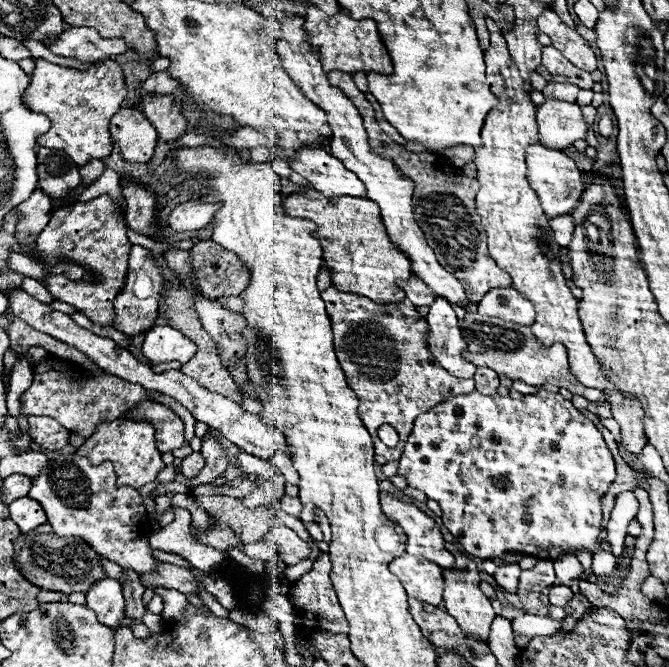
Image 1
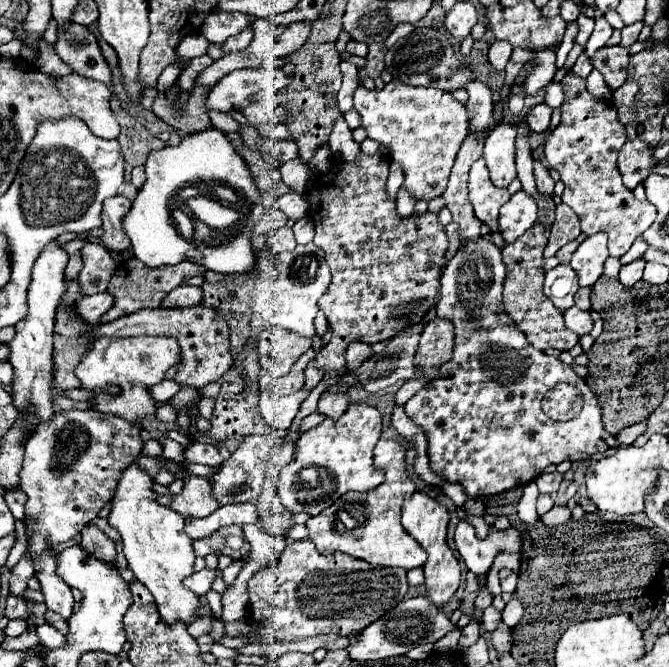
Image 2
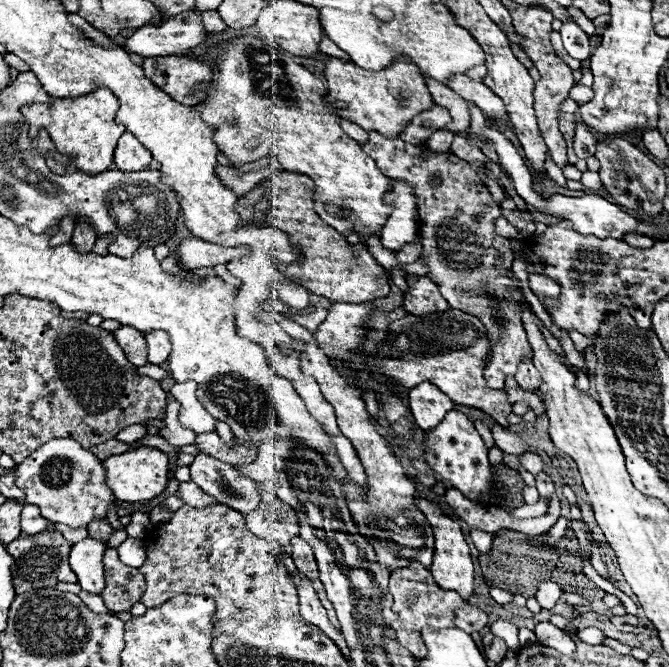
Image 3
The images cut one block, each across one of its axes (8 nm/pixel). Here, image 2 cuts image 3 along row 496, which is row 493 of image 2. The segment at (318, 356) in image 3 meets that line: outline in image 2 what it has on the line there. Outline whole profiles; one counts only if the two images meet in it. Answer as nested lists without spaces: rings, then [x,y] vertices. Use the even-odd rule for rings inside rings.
[[[380,438],[374,448],[374,462],[384,470],[386,480],[370,492],[346,492],[330,508],[306,522],[310,540],[320,552],[338,550],[352,558],[366,560],[376,566],[400,566],[412,570],[424,566],[426,550],[402,528],[402,502],[416,492],[416,484],[406,472],[406,446],[392,438]]]

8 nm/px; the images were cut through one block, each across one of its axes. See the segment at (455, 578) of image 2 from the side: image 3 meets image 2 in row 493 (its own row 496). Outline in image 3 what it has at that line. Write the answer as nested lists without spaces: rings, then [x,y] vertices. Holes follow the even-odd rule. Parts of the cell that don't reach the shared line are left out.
[[[416,492],[414,498],[416,498],[416,506],[426,514],[426,518],[432,524],[432,530],[434,530],[436,544],[434,544],[434,562],[430,566],[430,572],[432,572],[436,584],[442,590],[454,590],[464,600],[468,600],[474,594],[474,564],[472,564],[470,548],[468,548],[468,544],[466,544],[466,540],[460,532],[460,524],[454,522],[450,516],[446,516],[436,504],[426,500],[420,492]]]

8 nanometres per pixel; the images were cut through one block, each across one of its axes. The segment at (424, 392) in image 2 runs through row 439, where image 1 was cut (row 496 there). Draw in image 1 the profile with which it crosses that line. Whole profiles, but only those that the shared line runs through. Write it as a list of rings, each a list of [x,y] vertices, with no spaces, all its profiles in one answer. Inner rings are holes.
[[[472,392],[464,398],[452,398],[448,402],[436,404],[432,410],[426,414],[420,414],[414,422],[414,434],[410,434],[408,444],[404,448],[404,454],[400,458],[400,468],[398,476],[402,476],[410,488],[422,490],[430,500],[436,500],[442,508],[442,520],[444,526],[452,532],[452,536],[464,546],[464,550],[472,556],[478,558],[498,558],[504,556],[506,552],[522,552],[528,556],[536,556],[540,560],[556,560],[562,556],[576,556],[582,548],[588,552],[600,550],[600,532],[602,532],[602,496],[608,492],[608,486],[616,478],[614,470],[614,460],[612,454],[596,428],[596,424],[588,418],[584,418],[570,400],[566,400],[560,394],[552,392],[538,392],[538,394],[528,394],[524,398],[513,399],[510,396],[484,395],[480,392]]]

